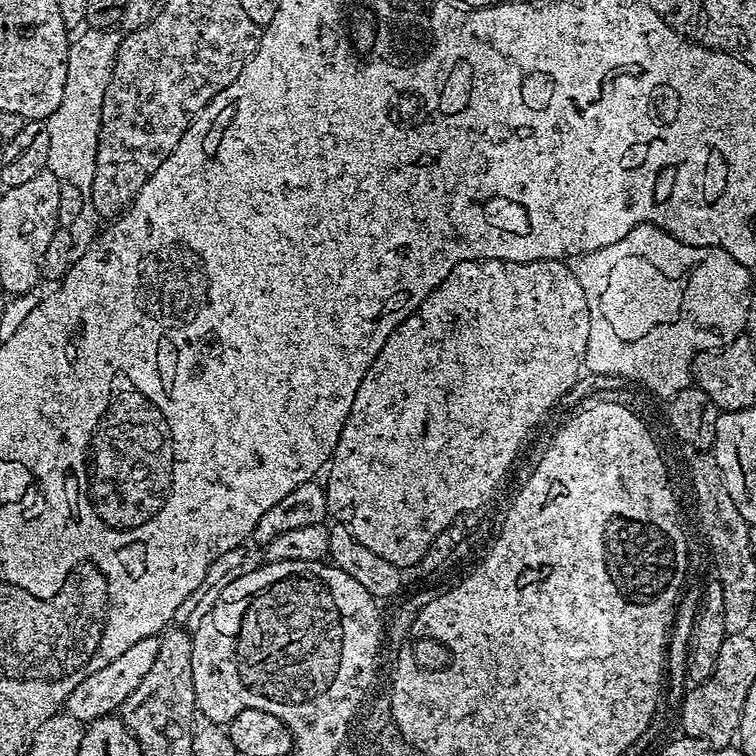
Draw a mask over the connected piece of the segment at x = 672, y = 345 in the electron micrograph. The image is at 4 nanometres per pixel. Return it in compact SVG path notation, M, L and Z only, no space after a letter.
M639 224L626 238L618 238L614 246L602 246L602 250L585 252L575 261L574 271L578 282L582 282L582 290L586 293L586 306L590 306L590 342L586 346L584 367L590 373L597 372L600 376L621 376L624 380L633 380L644 388L649 388L656 396L671 398L686 390L693 383L692 362L702 352L710 352L725 348L730 342L741 339L742 333L748 327L750 309L748 303L752 300L753 273L742 262L730 258L726 250L721 248L703 248L690 246L678 238L674 238L666 230L653 224Z

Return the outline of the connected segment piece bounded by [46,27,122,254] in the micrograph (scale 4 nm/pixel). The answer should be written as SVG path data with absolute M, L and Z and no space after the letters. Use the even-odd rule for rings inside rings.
M85 27L79 33L80 37L73 39L68 46L68 61L66 62L66 90L62 90L62 102L58 102L58 110L47 117L46 123L50 134L49 158L47 171L54 173L65 184L78 186L82 190L82 211L78 218L67 228L70 238L74 238L74 250L77 254L85 252L96 241L96 236L102 230L102 218L94 210L92 187L94 186L94 166L98 162L98 134L100 133L100 119L102 118L102 102L106 98L106 86L112 77L114 62L118 54L122 36L116 30L102 30Z

